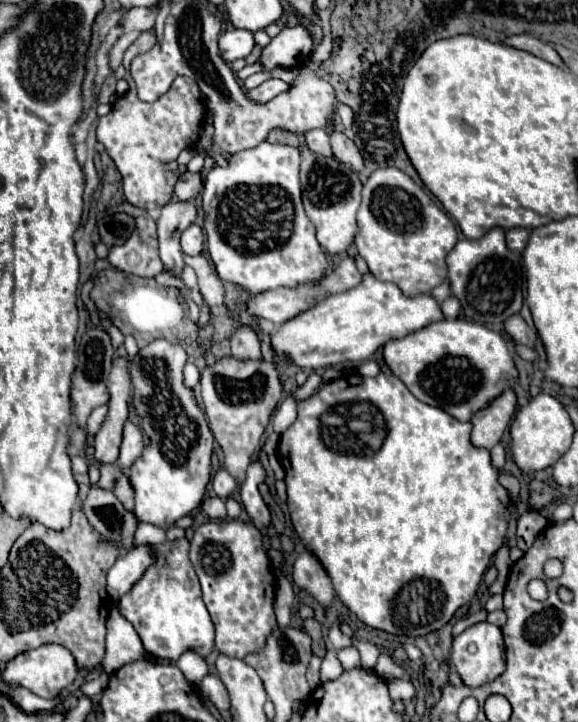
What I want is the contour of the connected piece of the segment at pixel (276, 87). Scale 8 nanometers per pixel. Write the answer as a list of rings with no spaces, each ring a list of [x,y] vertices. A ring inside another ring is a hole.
[[[266,79],[256,89],[246,91],[246,97],[254,103],[266,103],[266,101],[274,99],[276,95],[280,95],[282,91],[286,91],[286,89],[288,89],[288,83],[284,83],[282,79]]]

